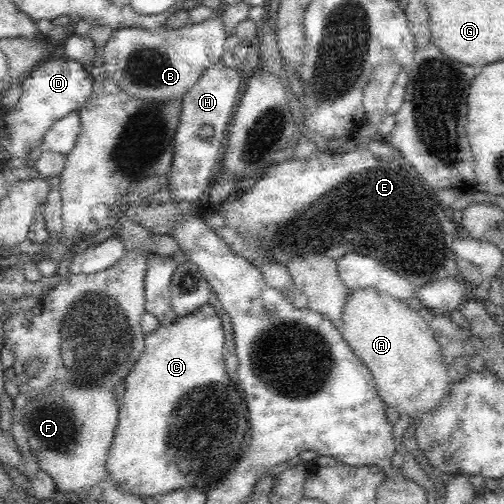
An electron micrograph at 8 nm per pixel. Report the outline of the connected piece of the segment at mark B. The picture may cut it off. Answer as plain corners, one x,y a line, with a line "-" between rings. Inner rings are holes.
218,16
200,23
185,23
178,31
172,31
166,26
161,28
162,30
120,28
113,32
108,42
100,48
95,47
89,34
74,34
67,37
66,57
87,67
102,64
103,75
134,97
154,102
182,100
204,71
221,61
228,33

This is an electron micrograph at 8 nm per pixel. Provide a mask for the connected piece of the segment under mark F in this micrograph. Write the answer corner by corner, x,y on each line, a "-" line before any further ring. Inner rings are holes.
52,382
40,395
35,395
26,408
24,428
26,438
38,465
55,482
59,490
74,493
80,488
88,488
98,484
98,481
109,477
106,469
107,454
119,421
119,400
114,390
100,385
90,384
60,384

